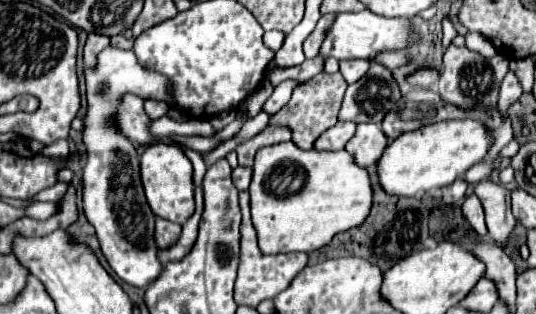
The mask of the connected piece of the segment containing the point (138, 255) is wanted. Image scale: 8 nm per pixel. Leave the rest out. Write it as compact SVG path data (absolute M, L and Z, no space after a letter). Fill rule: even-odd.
M107 46L99 52L95 68L85 68L85 84L87 84L87 114L85 114L85 126L83 126L83 142L87 148L87 162L83 166L83 210L87 220L95 226L97 238L101 242L103 256L107 258L113 272L127 284L145 288L149 286L163 270L161 262L157 260L157 244L153 238L155 232L155 216L145 200L143 184L139 178L139 154L135 144L129 138L123 138L119 130L115 130L115 110L119 110L119 102L123 94L135 94L143 100L159 100L167 102L169 108L175 108L175 102L171 102L171 84L161 74L145 70L133 50L121 50L115 46Z

